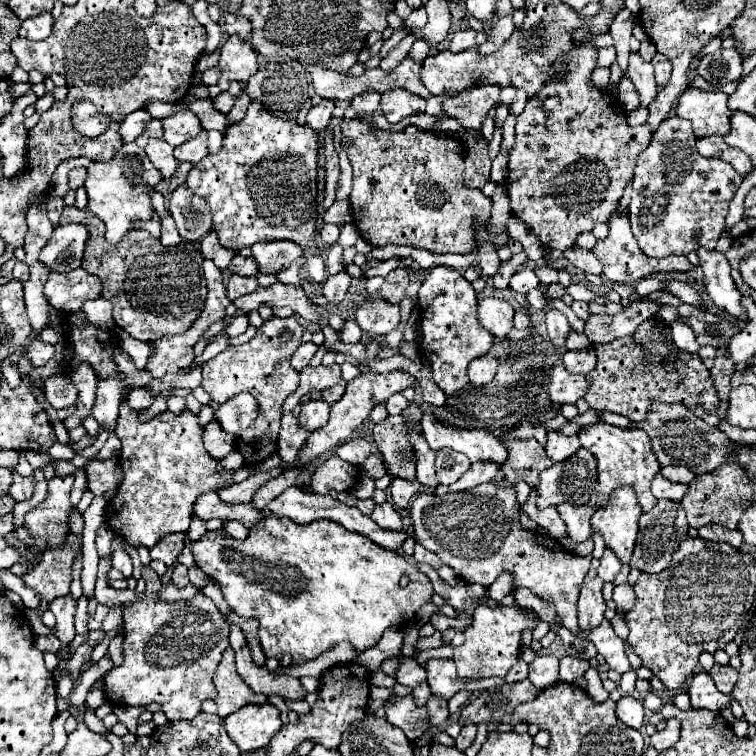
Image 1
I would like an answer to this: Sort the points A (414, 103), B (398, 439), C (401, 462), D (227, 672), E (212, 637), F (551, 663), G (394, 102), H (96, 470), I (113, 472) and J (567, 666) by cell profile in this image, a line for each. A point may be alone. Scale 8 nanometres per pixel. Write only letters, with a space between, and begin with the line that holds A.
A G
B C
D
E
F
H I
J

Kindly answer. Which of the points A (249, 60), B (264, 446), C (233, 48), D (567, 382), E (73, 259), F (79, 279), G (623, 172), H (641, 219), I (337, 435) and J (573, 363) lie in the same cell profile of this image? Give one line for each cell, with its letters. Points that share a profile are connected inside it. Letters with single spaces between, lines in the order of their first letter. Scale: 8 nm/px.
A C
B
D
E
F
G
H
I
J

